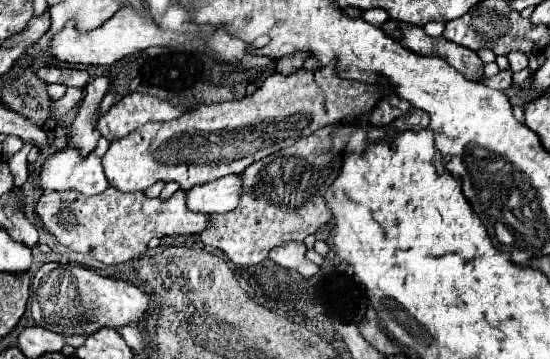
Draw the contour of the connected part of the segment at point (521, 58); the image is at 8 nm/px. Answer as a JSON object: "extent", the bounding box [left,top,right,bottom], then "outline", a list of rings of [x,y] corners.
{"extent":[507,52,527,72],"outline":[[[509,52],[507,60],[509,60],[509,66],[511,66],[513,72],[519,72],[519,70],[527,68],[527,56],[521,54],[521,52]]]}

